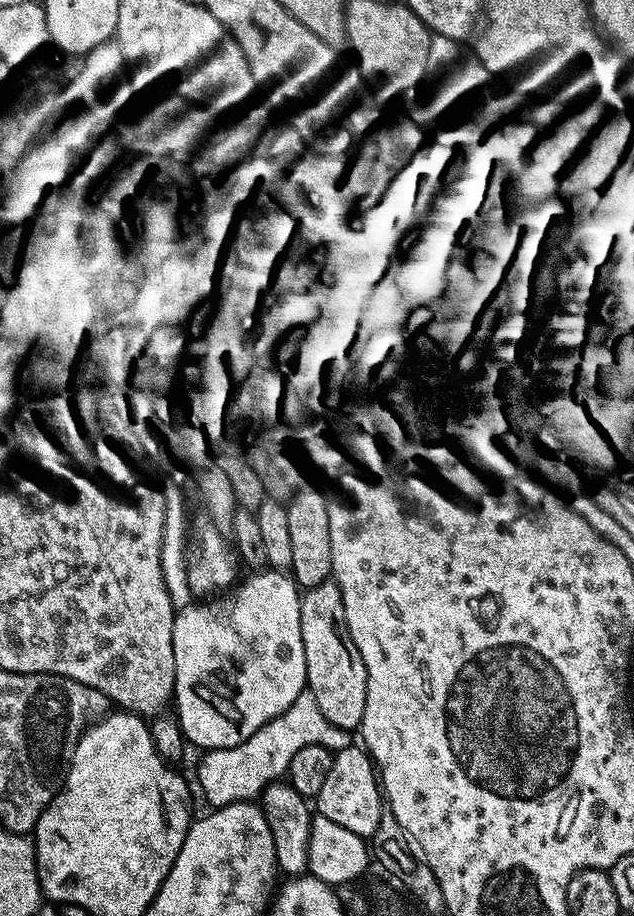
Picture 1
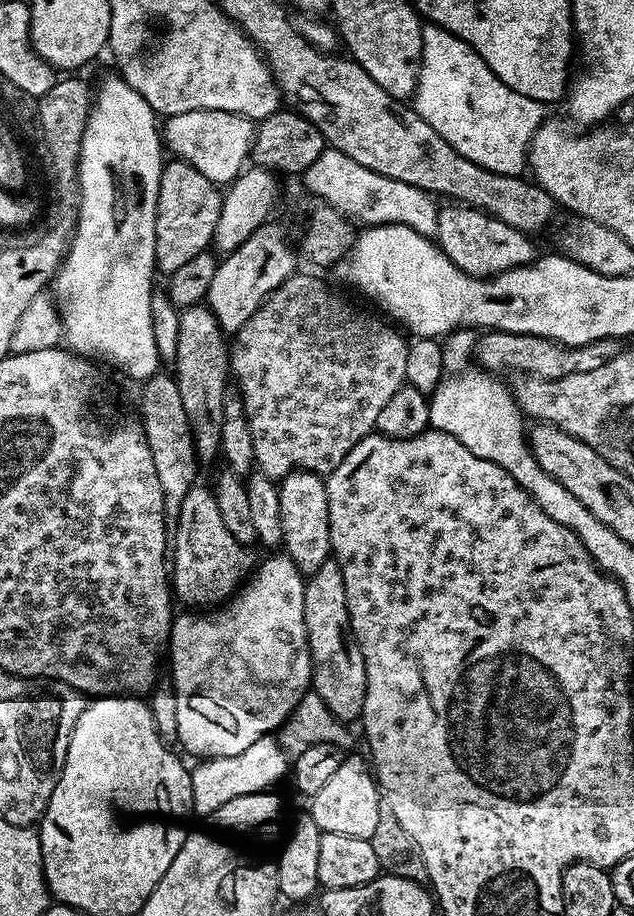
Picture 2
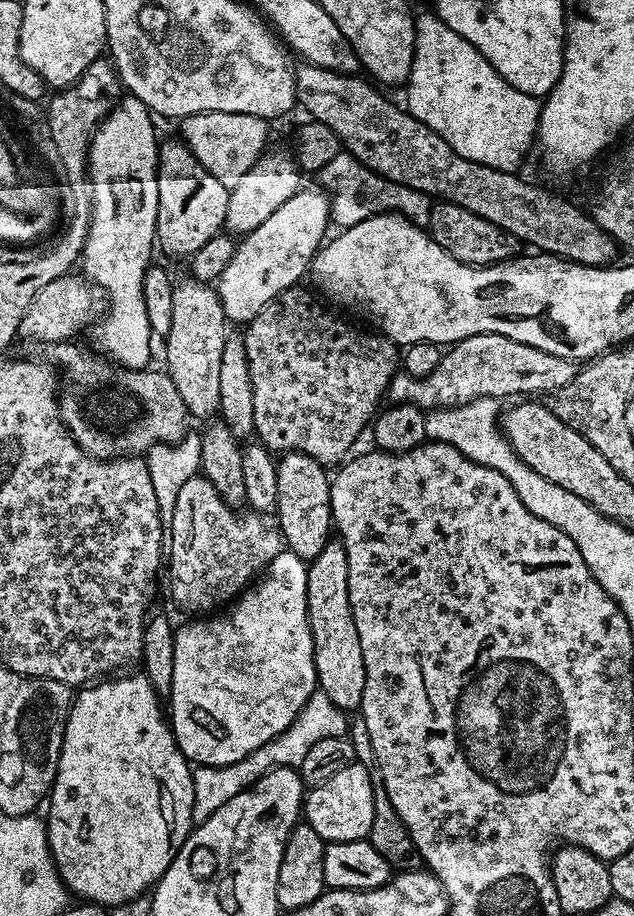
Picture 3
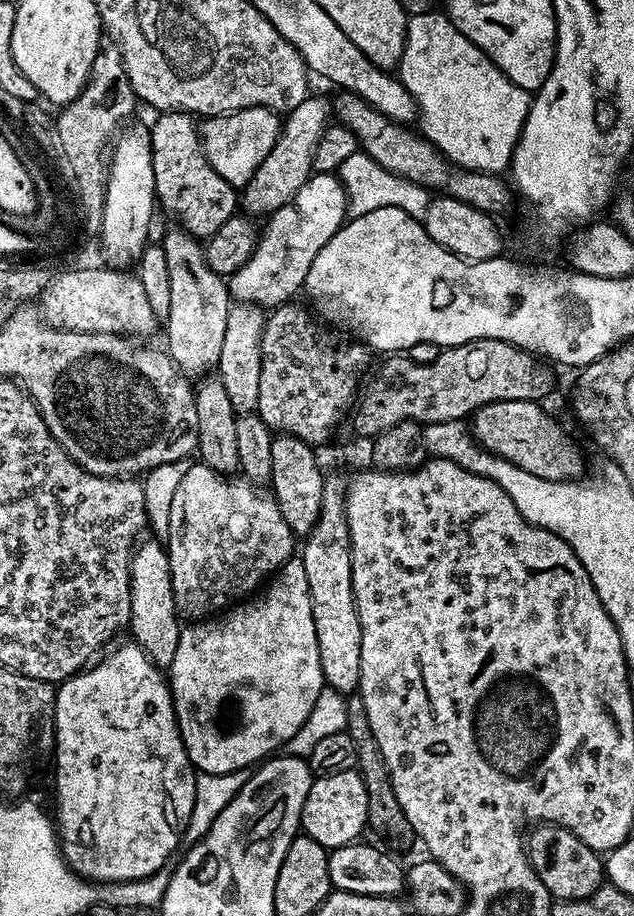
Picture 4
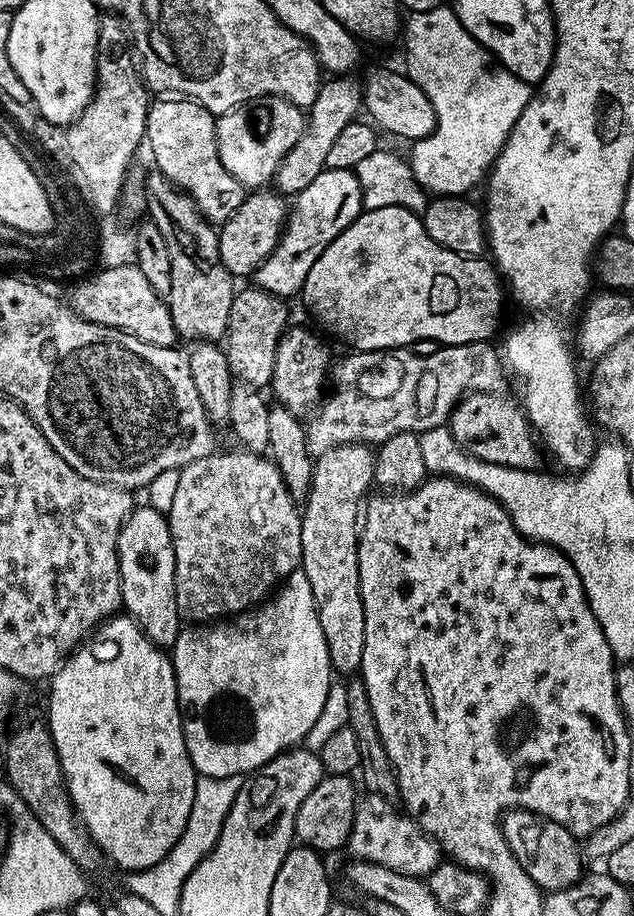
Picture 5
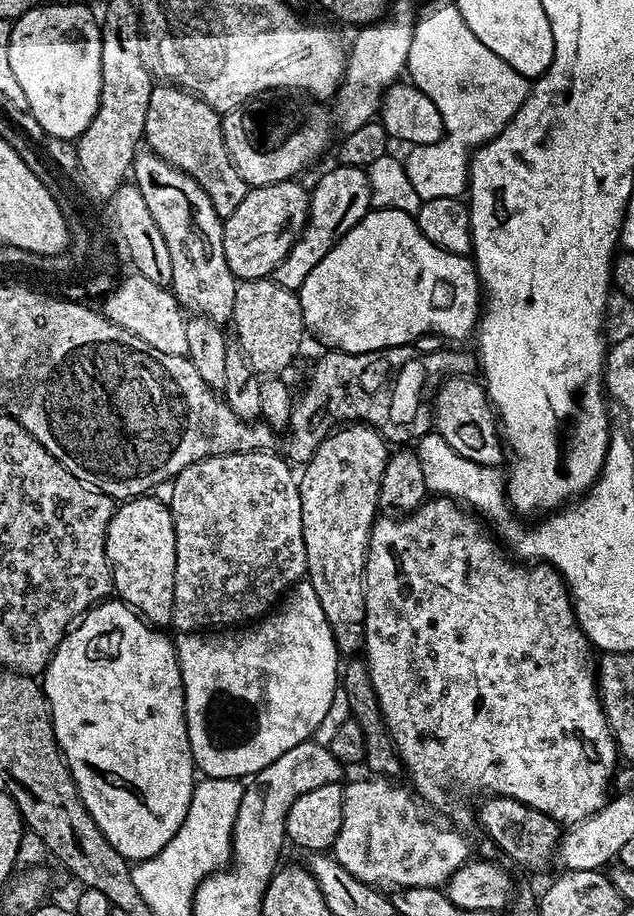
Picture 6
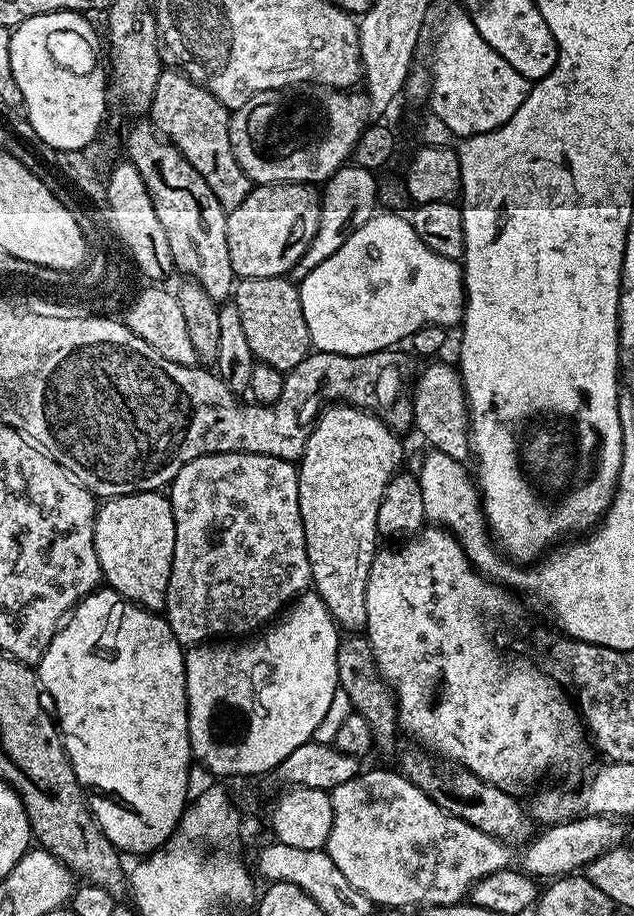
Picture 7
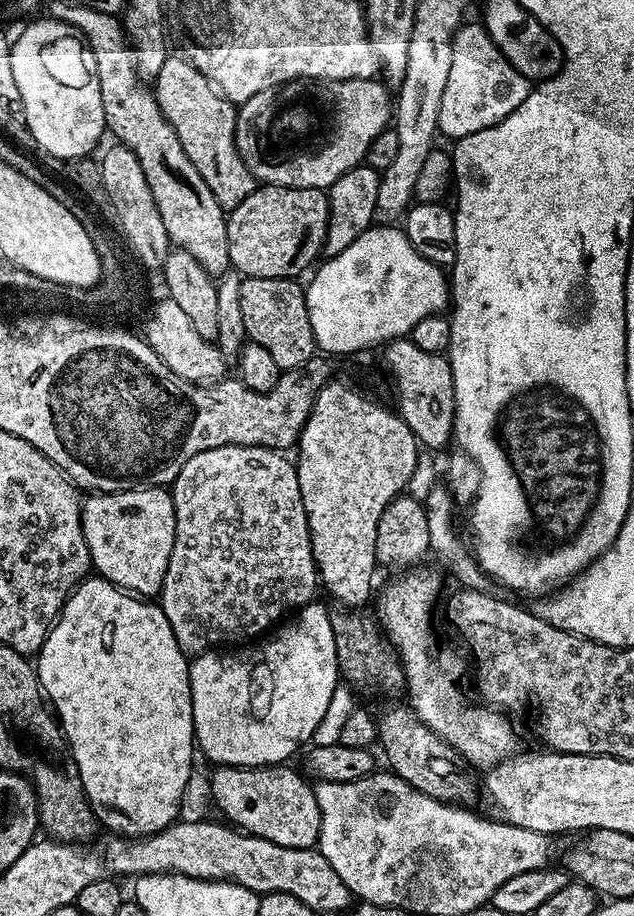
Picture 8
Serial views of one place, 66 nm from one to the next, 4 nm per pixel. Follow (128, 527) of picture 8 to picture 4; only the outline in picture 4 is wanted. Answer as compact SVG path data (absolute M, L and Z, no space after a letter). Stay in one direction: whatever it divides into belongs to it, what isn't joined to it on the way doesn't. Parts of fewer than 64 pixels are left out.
M146 540L137 543L132 554L132 563L128 566L132 610L131 639L144 651L146 658L154 662L156 668L168 670L174 662L174 653L178 651L182 617L174 602L168 549L161 541L159 544L156 540Z

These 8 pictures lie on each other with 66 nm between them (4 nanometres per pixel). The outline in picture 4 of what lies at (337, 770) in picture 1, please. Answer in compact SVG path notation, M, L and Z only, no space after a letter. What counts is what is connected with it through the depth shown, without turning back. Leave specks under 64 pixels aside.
M356 768L342 770L342 774L316 776L310 786L310 794L302 806L300 826L303 835L314 838L318 846L333 850L357 843L369 827L368 791Z

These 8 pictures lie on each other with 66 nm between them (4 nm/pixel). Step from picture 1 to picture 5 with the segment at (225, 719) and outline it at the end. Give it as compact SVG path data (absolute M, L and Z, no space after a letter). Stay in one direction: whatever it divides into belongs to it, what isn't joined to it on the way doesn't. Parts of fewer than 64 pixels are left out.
M302 570L291 572L288 577L263 602L251 607L247 612L239 613L219 622L204 622L199 626L188 626L183 629L178 642L170 650L172 669L176 675L178 690L178 706L186 738L186 750L190 754L190 762L202 776L226 778L227 776L244 776L257 772L264 764L269 764L275 756L295 748L308 735L318 722L318 714L326 706L326 694L330 694L330 686L334 683L334 669L330 662L330 650L326 646L326 634L322 634L322 622L318 622L318 610L314 602L314 590L310 590L310 578Z

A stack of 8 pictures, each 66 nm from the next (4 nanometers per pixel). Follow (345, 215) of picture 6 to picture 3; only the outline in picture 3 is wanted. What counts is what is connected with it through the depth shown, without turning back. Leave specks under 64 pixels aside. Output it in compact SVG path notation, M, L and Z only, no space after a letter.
M315 187L307 188L296 192L290 202L282 202L258 230L250 230L237 243L226 270L214 281L225 321L247 325L271 300L277 300L287 288L297 287L303 276L305 279L312 259L325 243L324 231L330 227L329 197Z

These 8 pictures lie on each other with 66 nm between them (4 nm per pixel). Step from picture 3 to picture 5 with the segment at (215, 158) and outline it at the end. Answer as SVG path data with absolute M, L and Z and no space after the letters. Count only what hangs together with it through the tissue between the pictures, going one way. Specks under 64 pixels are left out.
M265 96L262 102L249 102L240 105L238 108L231 108L229 112L221 112L216 116L216 146L218 148L218 158L234 178L246 190L260 190L264 184L273 179L282 162L286 158L289 150L296 145L298 138L302 138L306 116L297 104L291 104L288 100L281 99L280 96Z

